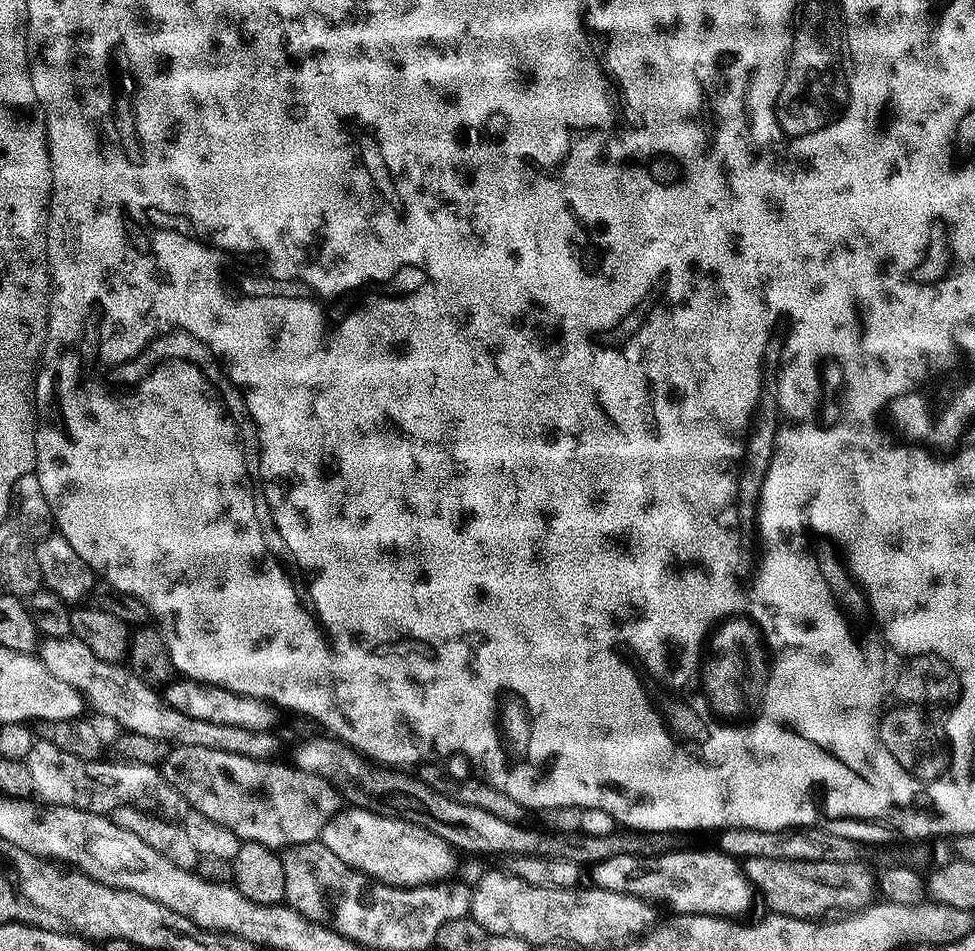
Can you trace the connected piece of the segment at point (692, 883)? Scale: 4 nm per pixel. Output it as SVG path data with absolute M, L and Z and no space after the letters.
M665 850L659 854L635 856L618 854L606 862L591 865L591 880L595 887L605 888L618 894L630 894L653 905L665 904L676 914L686 916L720 916L740 918L752 908L754 889L744 869L725 852L676 852Z

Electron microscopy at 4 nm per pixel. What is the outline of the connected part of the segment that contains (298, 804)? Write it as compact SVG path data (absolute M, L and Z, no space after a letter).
M178 744L169 747L162 771L166 782L186 798L191 811L206 814L206 818L222 826L230 826L242 842L287 850L295 844L319 841L328 819L341 811L340 793L324 778L306 774L287 763L276 763L251 760L206 746Z

